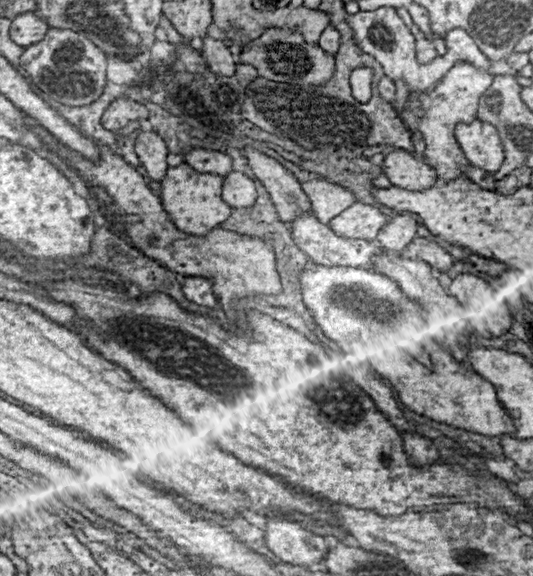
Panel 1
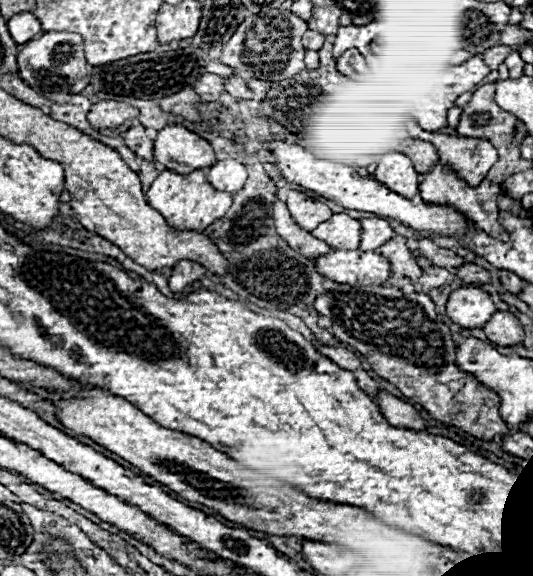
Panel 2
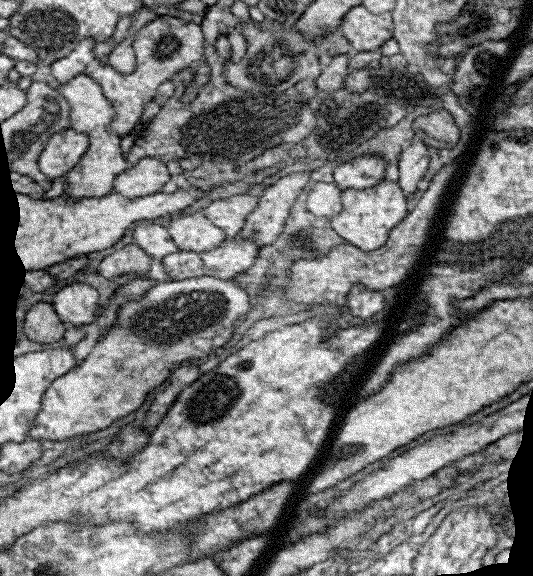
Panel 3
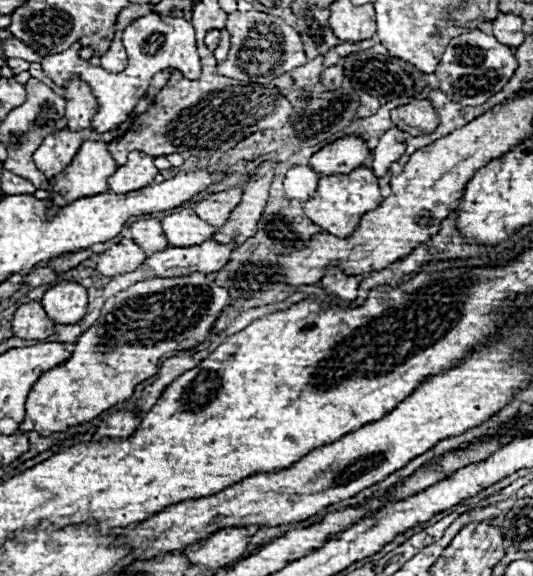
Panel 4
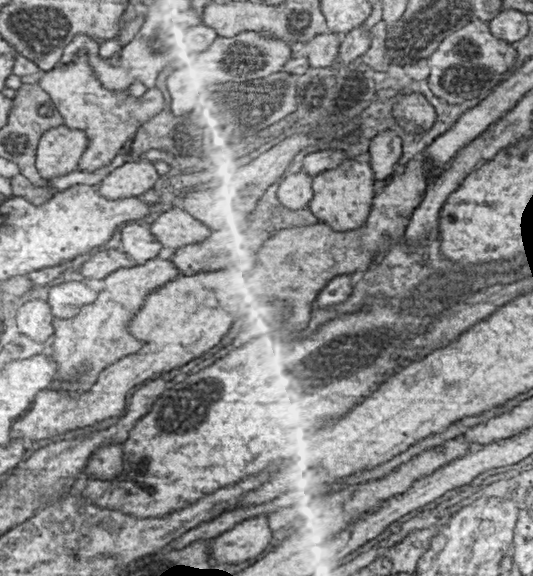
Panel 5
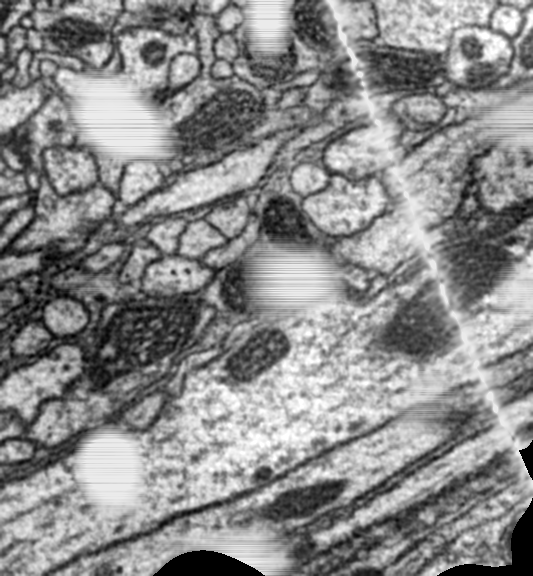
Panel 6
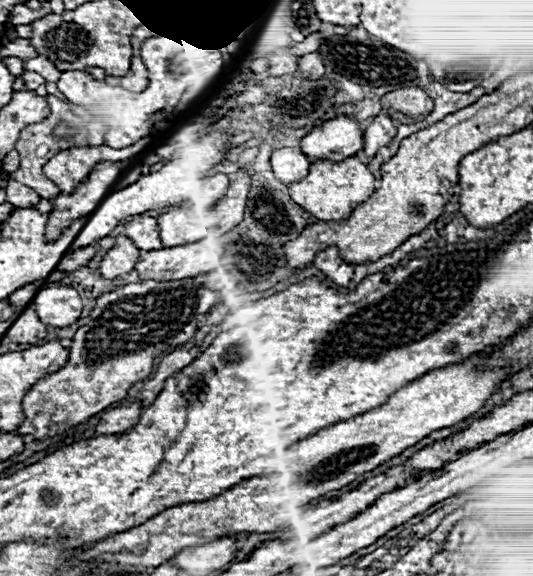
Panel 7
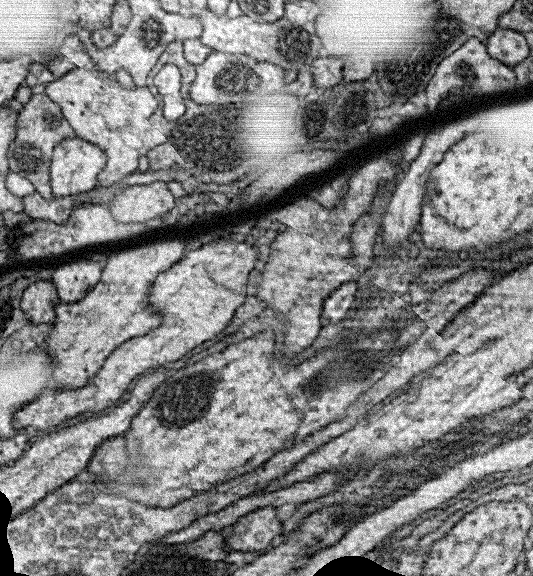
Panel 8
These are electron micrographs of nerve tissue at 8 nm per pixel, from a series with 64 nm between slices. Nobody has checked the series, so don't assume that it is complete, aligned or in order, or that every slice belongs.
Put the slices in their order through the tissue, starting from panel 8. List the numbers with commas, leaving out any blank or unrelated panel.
8, 5, 1, 3, 4, 7, 2, 6

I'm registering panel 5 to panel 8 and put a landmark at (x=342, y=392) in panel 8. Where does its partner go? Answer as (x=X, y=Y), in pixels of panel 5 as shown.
(x=331, y=382)

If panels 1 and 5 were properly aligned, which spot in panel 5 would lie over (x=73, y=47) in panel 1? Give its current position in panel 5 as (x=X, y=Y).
(x=463, y=43)

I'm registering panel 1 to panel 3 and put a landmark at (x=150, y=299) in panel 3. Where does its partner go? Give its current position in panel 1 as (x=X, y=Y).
(x=399, y=291)

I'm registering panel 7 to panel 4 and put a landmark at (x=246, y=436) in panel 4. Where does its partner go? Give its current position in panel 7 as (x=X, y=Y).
(x=240, y=437)

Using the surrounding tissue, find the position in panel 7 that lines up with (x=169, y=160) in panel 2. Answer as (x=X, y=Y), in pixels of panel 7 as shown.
(x=352, y=148)

